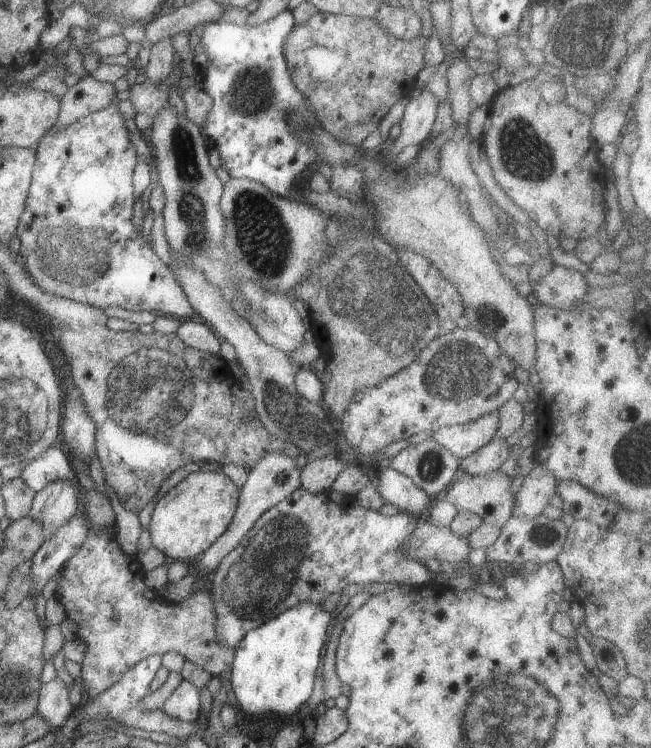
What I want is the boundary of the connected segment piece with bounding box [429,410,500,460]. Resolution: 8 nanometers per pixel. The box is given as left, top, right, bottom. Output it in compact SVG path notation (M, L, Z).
M494 410L464 425L444 427L429 434L434 441L446 447L456 458L474 454L492 440L500 428L500 410Z

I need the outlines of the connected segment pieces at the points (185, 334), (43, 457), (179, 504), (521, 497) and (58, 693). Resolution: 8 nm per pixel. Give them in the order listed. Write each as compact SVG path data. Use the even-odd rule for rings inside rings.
M194 317L181 320L177 322L177 326L173 331L190 348L202 352L210 352L212 355L219 355L222 340L202 320Z
M52 445L21 469L19 477L24 480L26 486L36 493L40 492L46 484L56 480L68 480L74 486L79 486L77 474L68 463L68 453L60 449Z
M196 471L189 474L180 484L163 491L156 499L149 524L152 546L166 554L171 561L196 561L226 532L236 514L238 496L236 484L222 471Z
M548 461L538 462L525 476L520 490L515 494L513 517L542 517L550 498L557 492L557 481Z
M58 678L39 688L35 714L44 718L52 730L61 727L75 709L70 703L68 695L69 690L66 688L66 684Z

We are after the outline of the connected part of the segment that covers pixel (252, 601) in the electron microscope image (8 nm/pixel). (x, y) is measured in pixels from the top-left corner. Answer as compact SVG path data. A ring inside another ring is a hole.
M300 487L295 490L290 496L284 498L284 500L278 502L276 506L269 508L258 520L256 524L250 529L250 532L246 534L246 538L234 548L224 560L218 565L218 568L214 571L214 580L210 586L212 592L212 600L214 600L214 610L216 612L215 624L218 632L218 642L226 648L237 648L240 641L246 636L247 632L266 624L267 621L272 620L278 614L282 614L288 608L296 606L296 604L302 604L310 600L310 602L322 602L324 603L326 598L330 594L336 594L346 588L346 586L354 586L354 584L364 587L368 584L376 584L376 582L396 582L397 585L406 585L413 588L421 587L422 585L431 584L434 580L435 574L433 574L425 564L414 560L414 558L406 558L402 554L402 542L406 538L412 536L412 532L416 530L418 518L408 514L408 512L398 511L393 516L383 516L380 512L373 509L364 508L360 506L355 496L346 496L345 494L338 494L338 492L321 492L320 494L310 494L306 492L304 488Z

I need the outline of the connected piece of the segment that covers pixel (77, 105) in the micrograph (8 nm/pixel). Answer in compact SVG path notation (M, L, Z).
M87 74L86 78L69 87L61 97L60 112L53 126L54 130L58 132L93 112L108 108L116 92L112 83L99 82Z

